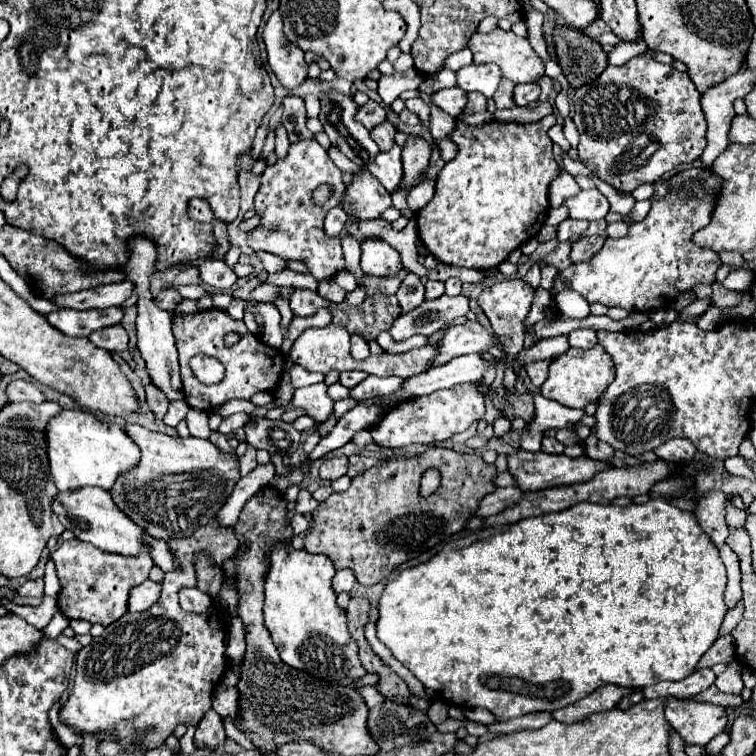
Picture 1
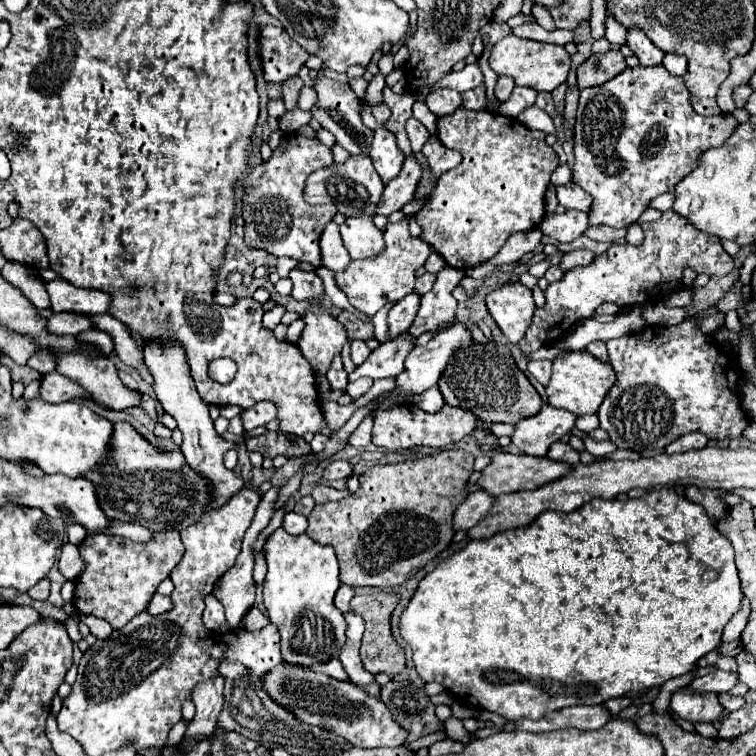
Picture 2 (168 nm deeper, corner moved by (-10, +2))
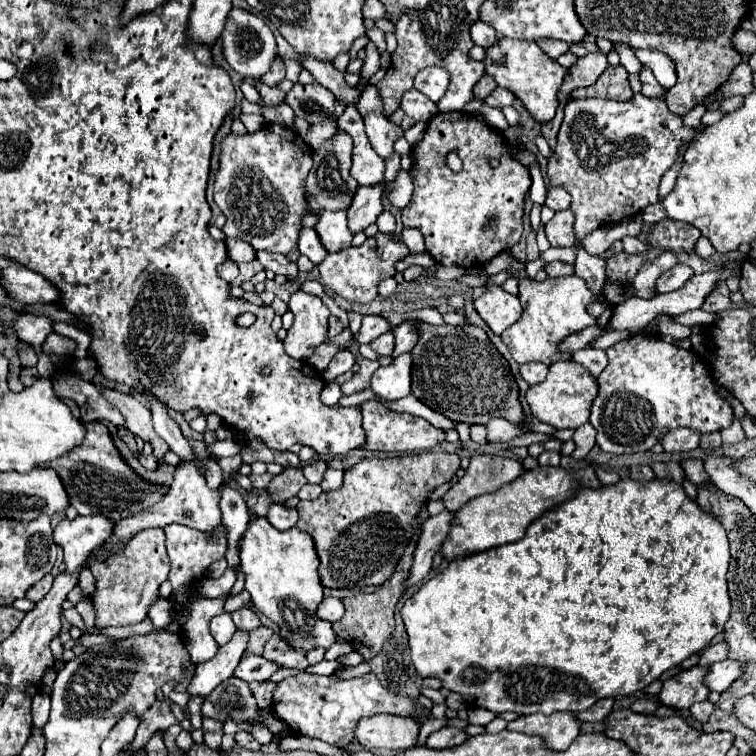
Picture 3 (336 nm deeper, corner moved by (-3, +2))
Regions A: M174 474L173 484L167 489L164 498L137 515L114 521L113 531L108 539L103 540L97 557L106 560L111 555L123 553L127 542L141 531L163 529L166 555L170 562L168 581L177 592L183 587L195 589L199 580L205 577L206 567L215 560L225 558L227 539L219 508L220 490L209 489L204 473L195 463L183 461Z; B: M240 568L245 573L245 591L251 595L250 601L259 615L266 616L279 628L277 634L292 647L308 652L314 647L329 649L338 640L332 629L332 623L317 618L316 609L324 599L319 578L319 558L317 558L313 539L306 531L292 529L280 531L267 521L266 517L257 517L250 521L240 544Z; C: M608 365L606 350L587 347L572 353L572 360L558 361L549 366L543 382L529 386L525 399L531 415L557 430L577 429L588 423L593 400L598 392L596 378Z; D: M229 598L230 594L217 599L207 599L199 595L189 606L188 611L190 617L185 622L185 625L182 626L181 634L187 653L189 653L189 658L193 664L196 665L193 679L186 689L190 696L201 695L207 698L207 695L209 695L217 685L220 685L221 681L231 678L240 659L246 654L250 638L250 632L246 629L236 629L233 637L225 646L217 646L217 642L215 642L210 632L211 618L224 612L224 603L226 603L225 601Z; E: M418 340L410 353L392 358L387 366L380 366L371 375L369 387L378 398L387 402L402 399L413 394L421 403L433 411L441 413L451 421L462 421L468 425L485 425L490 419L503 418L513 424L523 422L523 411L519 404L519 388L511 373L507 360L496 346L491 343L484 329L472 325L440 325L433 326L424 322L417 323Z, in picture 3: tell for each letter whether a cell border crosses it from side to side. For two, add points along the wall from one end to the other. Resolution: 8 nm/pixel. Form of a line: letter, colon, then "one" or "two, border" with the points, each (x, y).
A: two, border (221, 523), (211, 536), (180, 523), (168, 524), (163, 529)
B: one
C: two, border (571, 360), (582, 366), (595, 378)
D: two, border (219, 646), (211, 658), (196, 665)
E: two, border (411, 352), (410, 386), (412, 393)

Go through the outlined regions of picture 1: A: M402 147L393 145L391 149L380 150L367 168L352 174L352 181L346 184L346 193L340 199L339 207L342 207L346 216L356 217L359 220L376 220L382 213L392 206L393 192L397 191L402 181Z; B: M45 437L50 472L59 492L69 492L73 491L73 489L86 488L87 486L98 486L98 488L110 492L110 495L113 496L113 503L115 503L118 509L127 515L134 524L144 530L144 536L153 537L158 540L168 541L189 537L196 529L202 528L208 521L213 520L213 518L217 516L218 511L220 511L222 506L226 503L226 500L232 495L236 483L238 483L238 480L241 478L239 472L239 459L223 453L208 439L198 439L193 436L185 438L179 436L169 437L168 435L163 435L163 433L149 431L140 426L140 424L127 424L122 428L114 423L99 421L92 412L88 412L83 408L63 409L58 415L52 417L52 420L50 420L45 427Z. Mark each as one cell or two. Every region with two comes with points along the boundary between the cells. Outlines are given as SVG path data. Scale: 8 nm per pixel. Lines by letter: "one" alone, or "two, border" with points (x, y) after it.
A: two, border (367, 168), (378, 181), (390, 194)
B: two, border (123, 428), (139, 450), (139, 457), (135, 465), (116, 478), (109, 491)

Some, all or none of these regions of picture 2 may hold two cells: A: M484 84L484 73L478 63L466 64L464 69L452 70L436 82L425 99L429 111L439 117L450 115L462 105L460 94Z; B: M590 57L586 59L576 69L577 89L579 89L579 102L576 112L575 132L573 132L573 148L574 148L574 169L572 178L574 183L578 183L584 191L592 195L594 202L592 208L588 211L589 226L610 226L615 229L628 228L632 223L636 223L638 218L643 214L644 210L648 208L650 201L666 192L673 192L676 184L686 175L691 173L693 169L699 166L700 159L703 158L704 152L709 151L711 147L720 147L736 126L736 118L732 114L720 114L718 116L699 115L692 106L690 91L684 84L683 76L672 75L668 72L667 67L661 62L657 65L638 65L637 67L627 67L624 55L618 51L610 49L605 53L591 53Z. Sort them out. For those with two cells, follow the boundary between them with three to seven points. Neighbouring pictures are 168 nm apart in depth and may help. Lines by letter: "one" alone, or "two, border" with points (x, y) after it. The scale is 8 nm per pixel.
A: two, border (433, 90), (441, 87), (450, 87), (460, 93)
B: two, border (626, 68), (605, 82), (579, 90)

